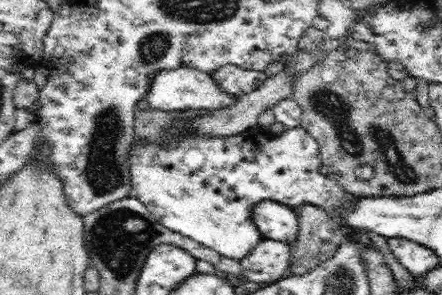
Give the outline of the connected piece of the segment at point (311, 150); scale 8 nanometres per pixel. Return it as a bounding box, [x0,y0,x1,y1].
[128,119,355,261]

